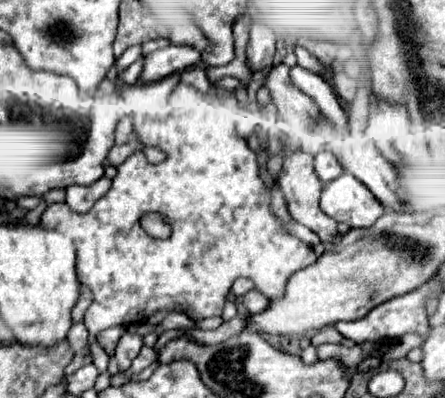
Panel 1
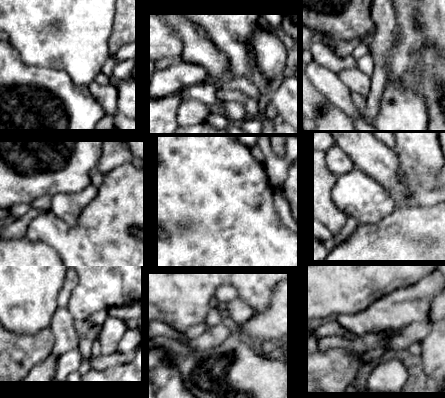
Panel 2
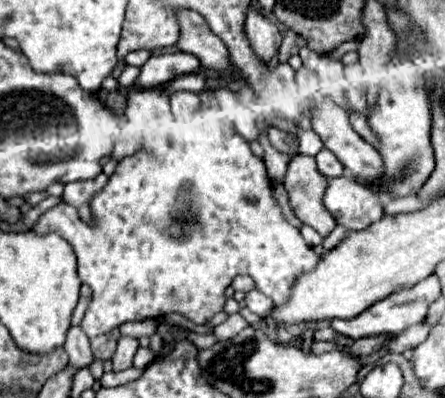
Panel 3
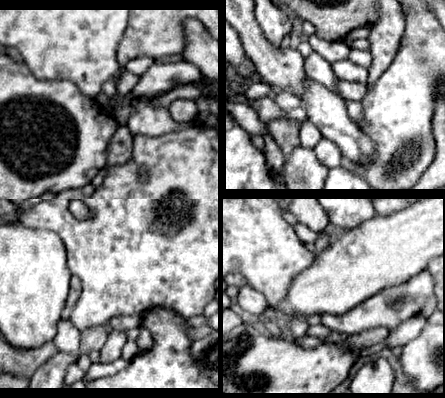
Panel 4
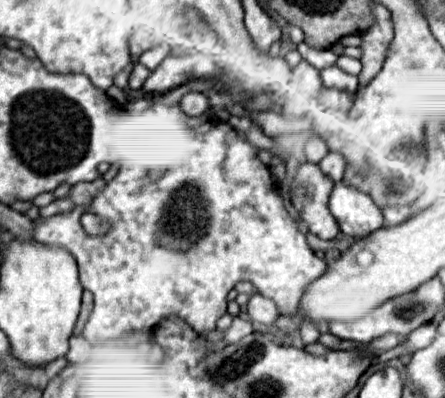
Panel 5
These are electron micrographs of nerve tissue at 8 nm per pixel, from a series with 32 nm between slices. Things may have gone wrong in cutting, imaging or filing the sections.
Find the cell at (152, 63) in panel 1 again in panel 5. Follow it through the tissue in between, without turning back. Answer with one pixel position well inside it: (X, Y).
(175, 72)

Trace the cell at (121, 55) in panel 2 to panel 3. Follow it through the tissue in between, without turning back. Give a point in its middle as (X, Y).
(139, 58)

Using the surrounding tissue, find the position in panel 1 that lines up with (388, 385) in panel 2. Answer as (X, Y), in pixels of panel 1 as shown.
(386, 392)

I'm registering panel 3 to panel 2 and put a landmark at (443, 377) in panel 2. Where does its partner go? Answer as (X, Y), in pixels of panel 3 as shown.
(439, 382)

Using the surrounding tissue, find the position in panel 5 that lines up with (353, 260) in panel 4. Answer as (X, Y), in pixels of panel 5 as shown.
(363, 269)

